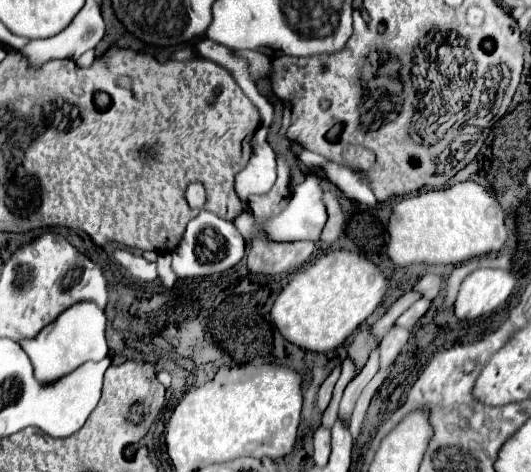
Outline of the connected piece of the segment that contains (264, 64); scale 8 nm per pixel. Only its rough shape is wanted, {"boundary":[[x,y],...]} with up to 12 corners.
{"boundary":[[238,51],[245,58],[253,82],[271,76],[265,54]]}

